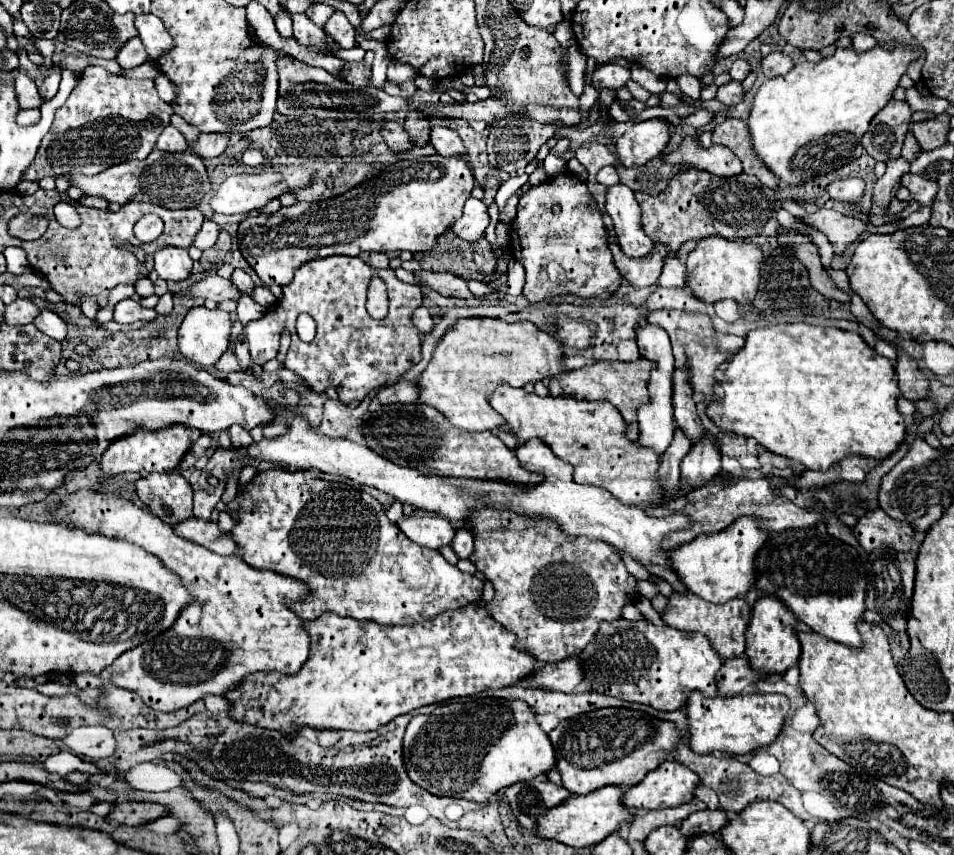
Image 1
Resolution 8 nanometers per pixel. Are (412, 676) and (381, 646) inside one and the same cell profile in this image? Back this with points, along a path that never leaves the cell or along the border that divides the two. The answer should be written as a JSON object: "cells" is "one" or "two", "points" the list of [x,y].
{"cells":"one","points":[[397,663]]}

